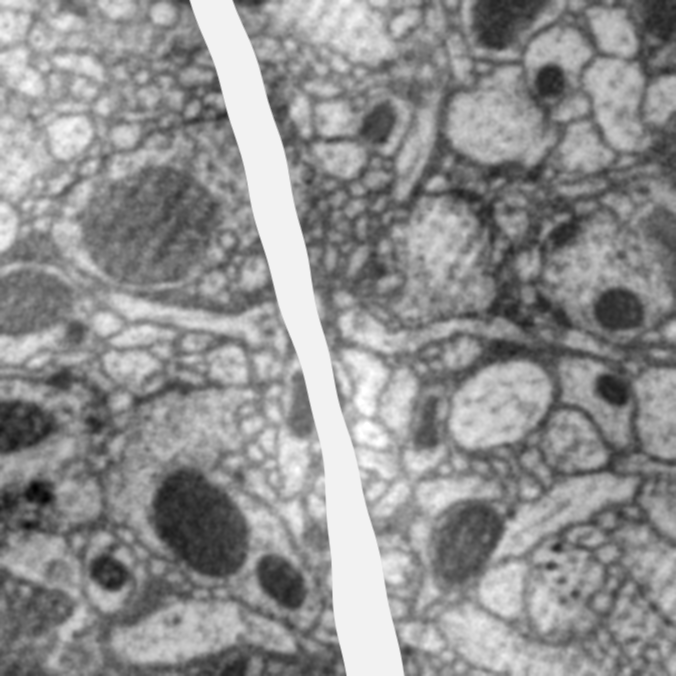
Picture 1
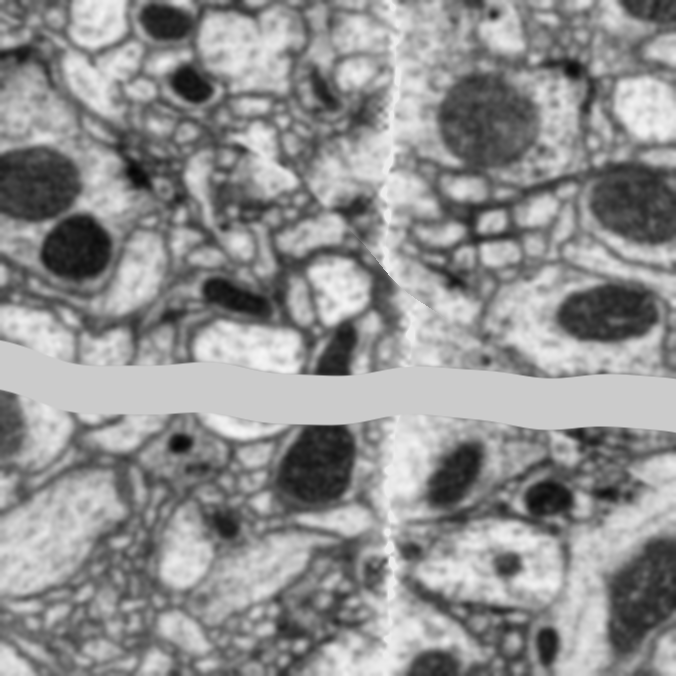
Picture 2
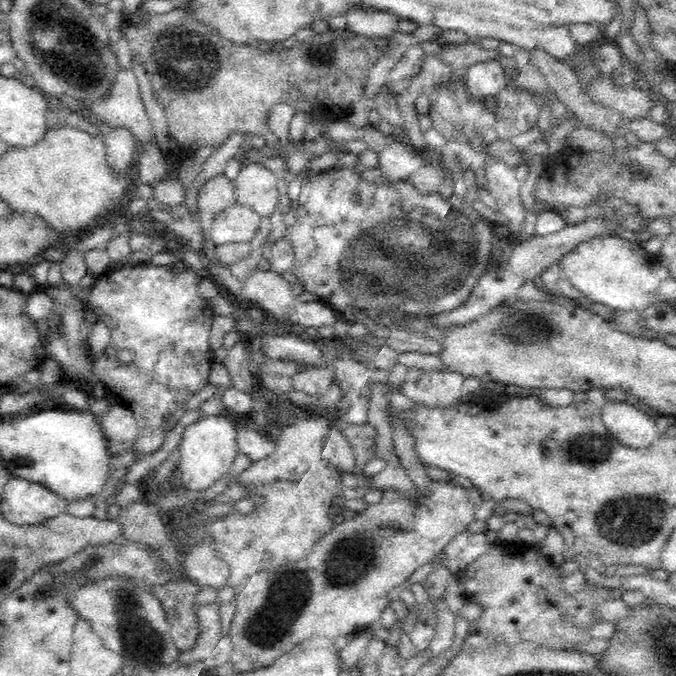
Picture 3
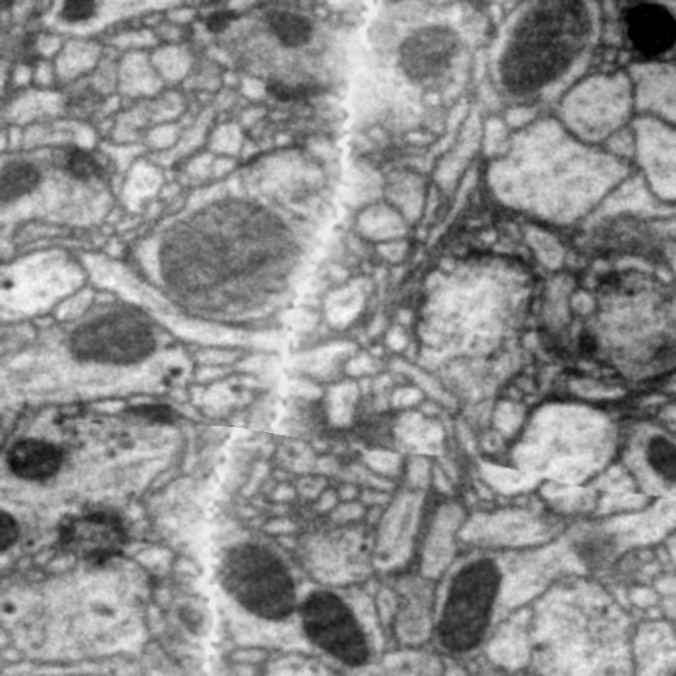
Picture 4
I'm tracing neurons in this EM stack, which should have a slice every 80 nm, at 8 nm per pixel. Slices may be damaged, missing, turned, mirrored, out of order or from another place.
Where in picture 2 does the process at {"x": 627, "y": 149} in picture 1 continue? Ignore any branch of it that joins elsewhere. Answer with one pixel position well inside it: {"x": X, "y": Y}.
{"x": 99, "y": 8}

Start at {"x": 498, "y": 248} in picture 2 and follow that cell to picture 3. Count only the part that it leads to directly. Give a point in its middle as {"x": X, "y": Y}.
{"x": 432, "y": 389}

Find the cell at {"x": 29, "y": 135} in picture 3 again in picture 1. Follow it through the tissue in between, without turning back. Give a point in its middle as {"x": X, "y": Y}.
{"x": 552, "y": 61}

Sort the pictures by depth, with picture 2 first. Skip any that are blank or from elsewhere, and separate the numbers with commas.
2, 1, 4, 3

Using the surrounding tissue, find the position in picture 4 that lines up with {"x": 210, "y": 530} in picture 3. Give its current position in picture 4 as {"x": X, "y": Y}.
{"x": 385, "y": 526}

